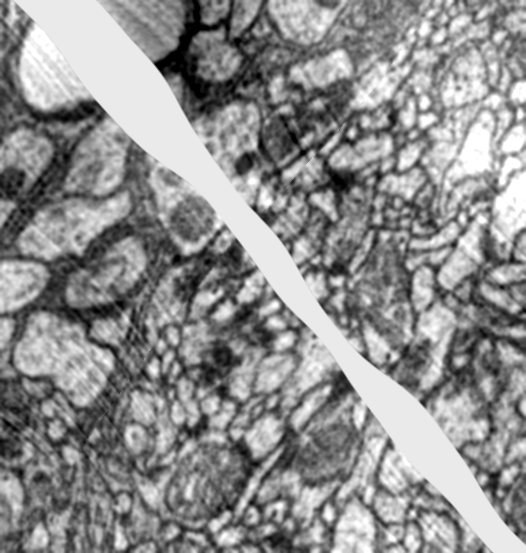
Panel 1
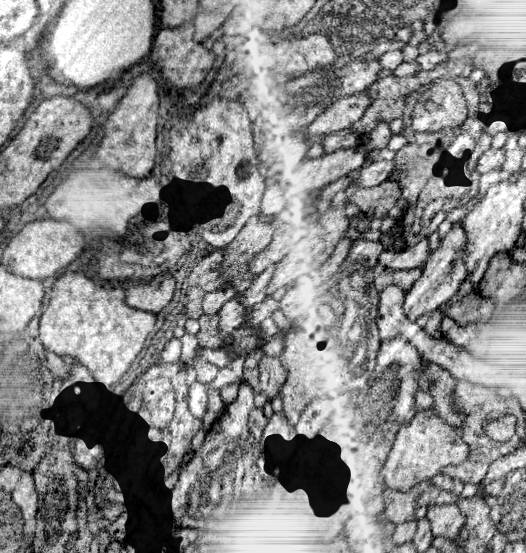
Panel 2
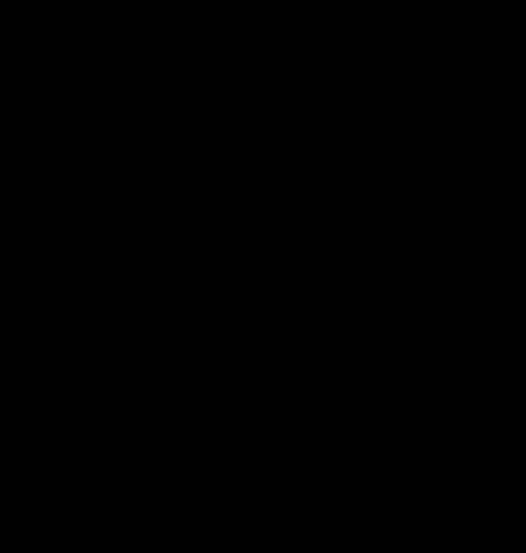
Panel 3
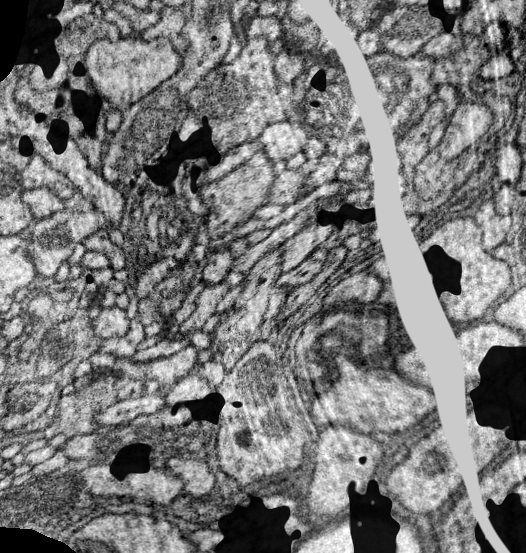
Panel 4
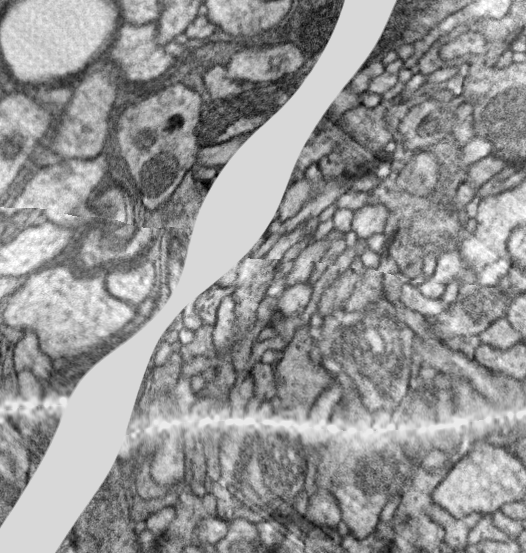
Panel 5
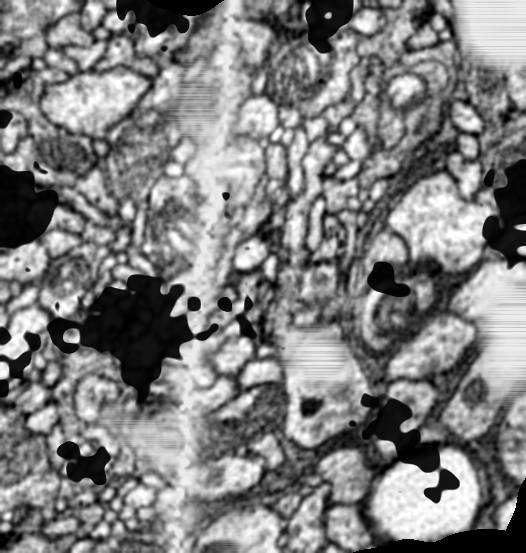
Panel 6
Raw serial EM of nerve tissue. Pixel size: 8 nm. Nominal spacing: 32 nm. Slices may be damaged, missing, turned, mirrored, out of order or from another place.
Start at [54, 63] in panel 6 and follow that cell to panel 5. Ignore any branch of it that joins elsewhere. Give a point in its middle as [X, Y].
[514, 527]

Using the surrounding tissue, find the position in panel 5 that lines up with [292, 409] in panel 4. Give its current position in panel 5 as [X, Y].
[127, 159]

